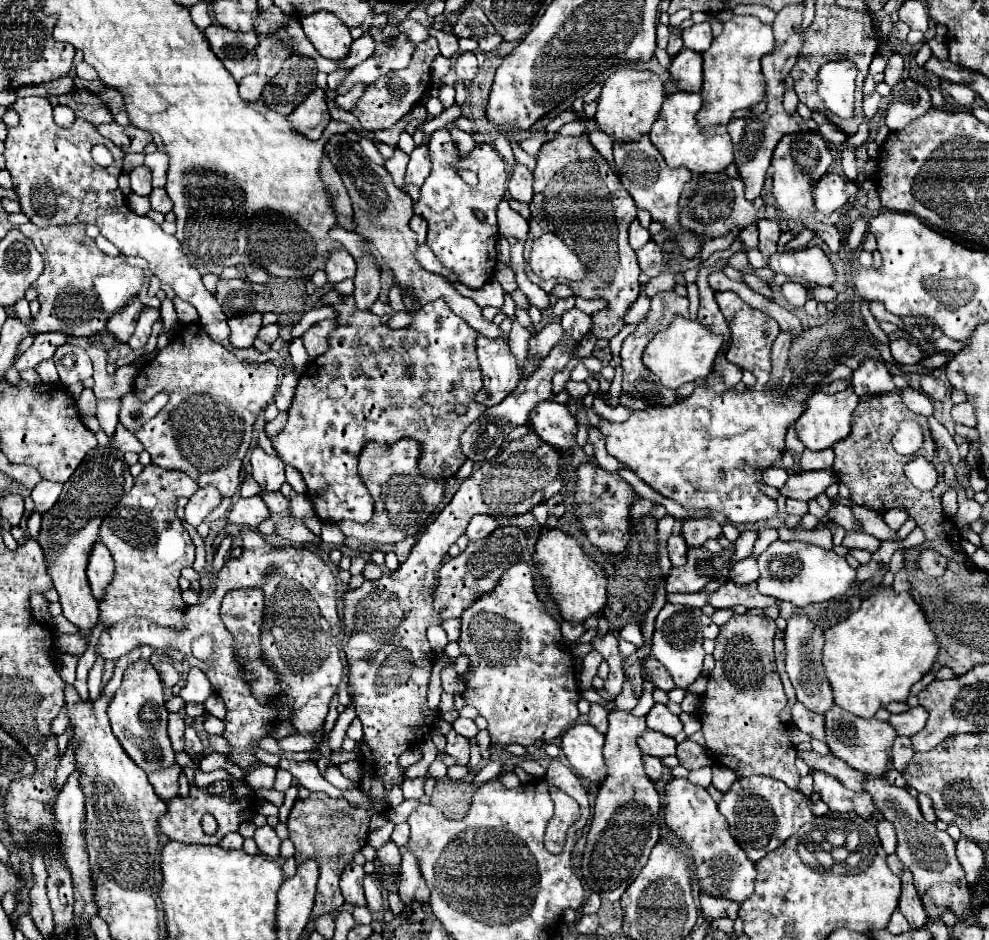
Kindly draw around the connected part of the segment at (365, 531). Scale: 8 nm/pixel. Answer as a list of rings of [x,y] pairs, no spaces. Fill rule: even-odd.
[[[402,438],[392,446],[380,446],[376,442],[370,442],[362,450],[358,460],[358,474],[374,498],[374,518],[366,524],[340,524],[340,530],[346,536],[380,544],[394,544],[422,532],[428,518],[442,502],[444,482],[426,480],[420,476],[420,452],[420,442],[412,438]]]

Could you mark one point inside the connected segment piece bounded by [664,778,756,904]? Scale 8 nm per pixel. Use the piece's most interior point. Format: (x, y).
(722, 868)

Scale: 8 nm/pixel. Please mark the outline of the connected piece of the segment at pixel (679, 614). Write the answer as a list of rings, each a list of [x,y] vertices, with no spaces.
[[[666,602],[666,606],[660,610],[660,614],[656,618],[656,630],[654,630],[654,638],[652,638],[652,656],[668,668],[672,680],[682,690],[686,690],[702,672],[704,648],[702,648],[700,616],[702,616],[700,608]]]

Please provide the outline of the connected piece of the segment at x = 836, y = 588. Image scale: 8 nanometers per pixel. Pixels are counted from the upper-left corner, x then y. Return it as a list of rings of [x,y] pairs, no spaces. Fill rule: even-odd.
[[[772,542],[758,556],[760,578],[756,580],[760,594],[772,596],[776,600],[790,602],[794,606],[808,606],[816,602],[826,602],[836,596],[842,596],[848,588],[852,588],[856,570],[848,566],[848,562],[836,556],[832,550],[824,550],[806,542]]]

